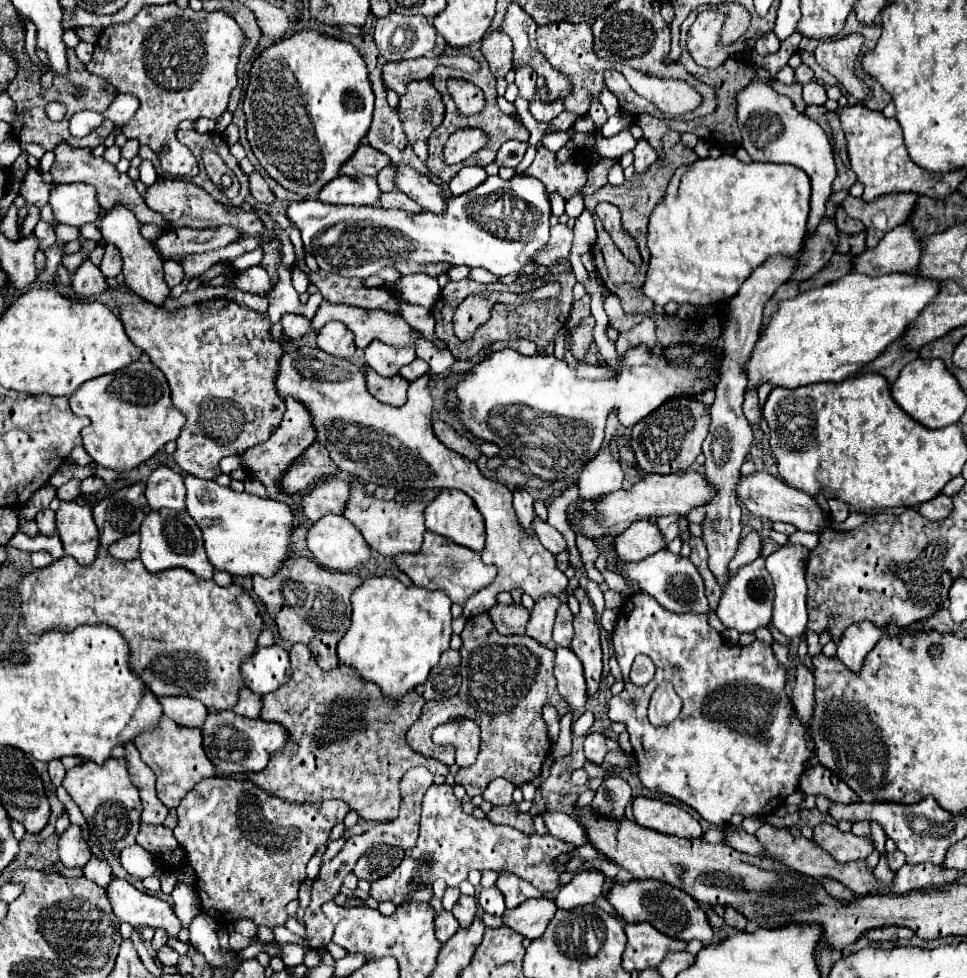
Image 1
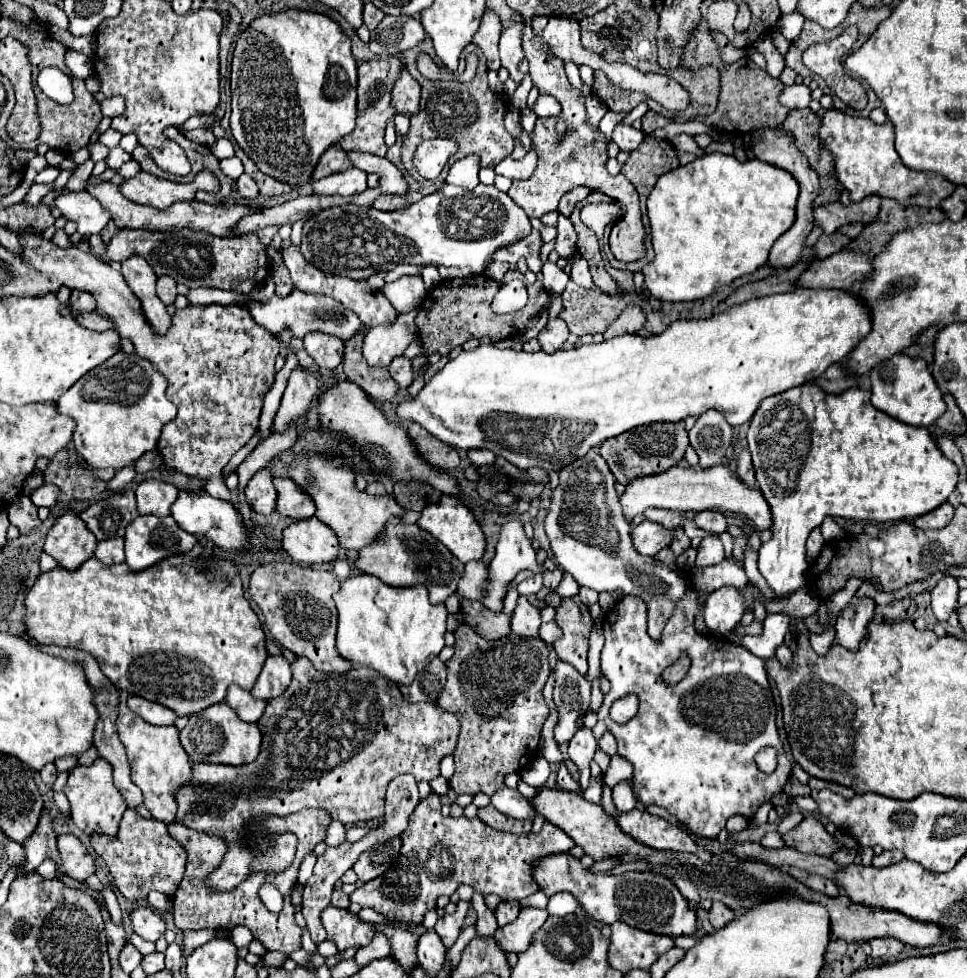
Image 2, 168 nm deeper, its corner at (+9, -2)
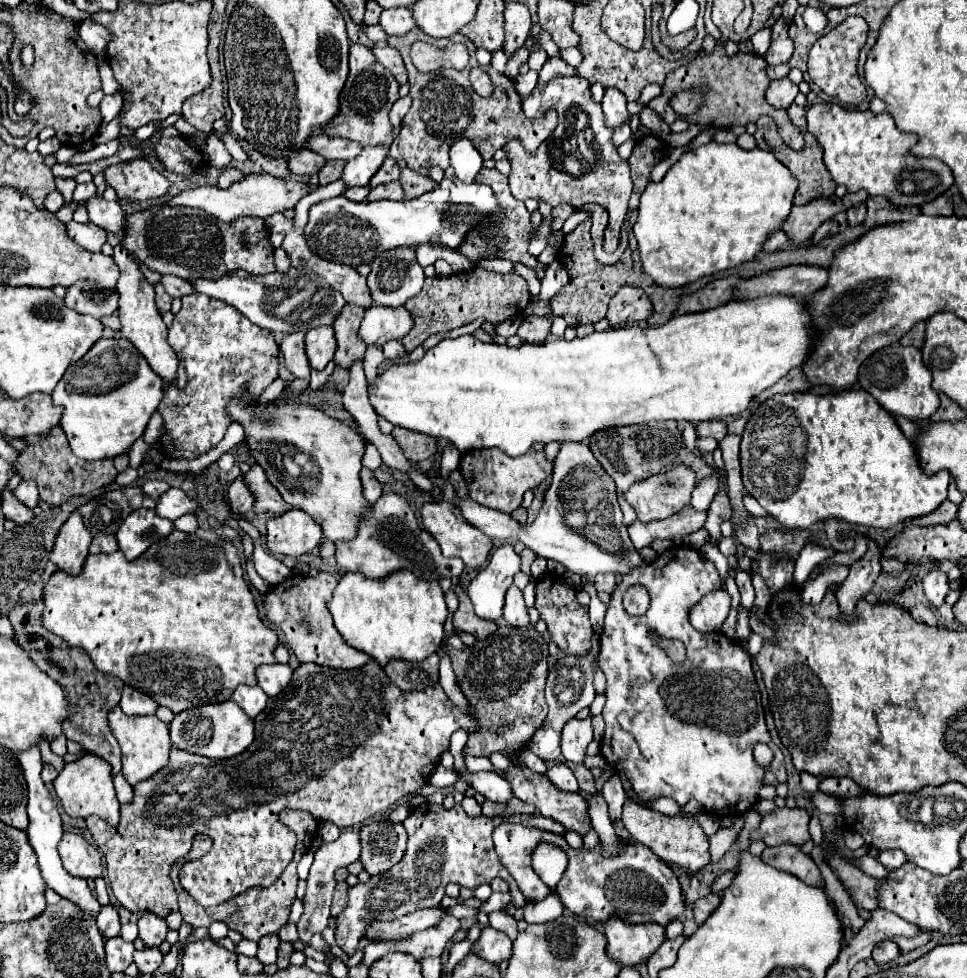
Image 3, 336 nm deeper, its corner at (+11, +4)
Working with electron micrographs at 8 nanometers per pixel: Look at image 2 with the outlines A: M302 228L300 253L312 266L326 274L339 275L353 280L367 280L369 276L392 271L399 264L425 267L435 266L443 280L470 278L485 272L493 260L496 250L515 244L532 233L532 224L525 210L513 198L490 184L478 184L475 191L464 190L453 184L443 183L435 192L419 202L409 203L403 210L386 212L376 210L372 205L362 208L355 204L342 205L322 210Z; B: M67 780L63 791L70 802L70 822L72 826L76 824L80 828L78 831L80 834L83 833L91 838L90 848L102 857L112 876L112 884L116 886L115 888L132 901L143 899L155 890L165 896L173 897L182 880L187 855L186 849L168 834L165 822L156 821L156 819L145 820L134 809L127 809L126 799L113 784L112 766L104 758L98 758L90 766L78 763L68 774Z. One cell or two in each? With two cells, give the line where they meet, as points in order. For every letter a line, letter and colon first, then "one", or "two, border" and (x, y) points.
A: one
B: two, border (126, 808), (123, 811), (117, 833), (114, 836), (94, 833), (91, 837)

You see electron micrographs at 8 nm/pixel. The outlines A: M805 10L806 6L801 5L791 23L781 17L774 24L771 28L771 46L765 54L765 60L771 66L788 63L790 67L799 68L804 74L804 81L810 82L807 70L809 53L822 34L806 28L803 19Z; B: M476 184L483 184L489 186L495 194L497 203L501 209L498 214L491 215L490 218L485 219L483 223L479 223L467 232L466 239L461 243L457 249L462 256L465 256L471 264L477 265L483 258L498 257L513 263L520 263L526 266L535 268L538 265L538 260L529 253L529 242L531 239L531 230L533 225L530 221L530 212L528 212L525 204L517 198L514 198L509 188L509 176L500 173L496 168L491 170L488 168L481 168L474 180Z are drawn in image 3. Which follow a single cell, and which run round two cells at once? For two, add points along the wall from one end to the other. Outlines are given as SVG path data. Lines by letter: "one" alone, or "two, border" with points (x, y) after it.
A: two, border (789, 23), (788, 35), (793, 43), (793, 49), (788, 62)
B: one

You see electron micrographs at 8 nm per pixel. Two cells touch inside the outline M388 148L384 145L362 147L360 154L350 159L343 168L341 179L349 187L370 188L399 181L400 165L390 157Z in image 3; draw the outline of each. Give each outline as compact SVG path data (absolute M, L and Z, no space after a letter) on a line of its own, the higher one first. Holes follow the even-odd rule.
M384 145L362 147L360 154L350 159L343 168L341 179L349 187L369 186L372 176L388 157L388 148Z
M388 155L386 160L384 160L384 163L381 164L380 169L372 176L369 187L375 188L379 184L388 184L389 182L399 181L400 174L400 165L398 165L396 159Z

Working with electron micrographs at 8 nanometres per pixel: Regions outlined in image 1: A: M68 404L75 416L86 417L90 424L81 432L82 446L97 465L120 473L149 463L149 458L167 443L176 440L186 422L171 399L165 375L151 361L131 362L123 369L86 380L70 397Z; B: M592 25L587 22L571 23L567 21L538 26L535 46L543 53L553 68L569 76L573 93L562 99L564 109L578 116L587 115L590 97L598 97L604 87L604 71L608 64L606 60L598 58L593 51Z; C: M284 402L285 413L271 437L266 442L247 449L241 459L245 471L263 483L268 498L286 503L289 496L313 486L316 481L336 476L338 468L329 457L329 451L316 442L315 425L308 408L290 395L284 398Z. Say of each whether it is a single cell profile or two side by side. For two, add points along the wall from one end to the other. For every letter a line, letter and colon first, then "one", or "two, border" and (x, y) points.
A: one
B: one
C: two, border (315, 441), (298, 455), (278, 477), (279, 488), (289, 495)

